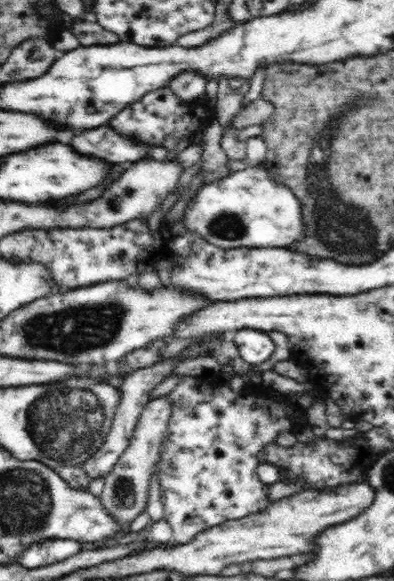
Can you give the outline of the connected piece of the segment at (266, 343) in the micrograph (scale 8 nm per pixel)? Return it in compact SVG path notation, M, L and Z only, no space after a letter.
M240 329L233 331L230 337L236 343L240 356L251 366L267 361L275 351L269 334L258 329Z

